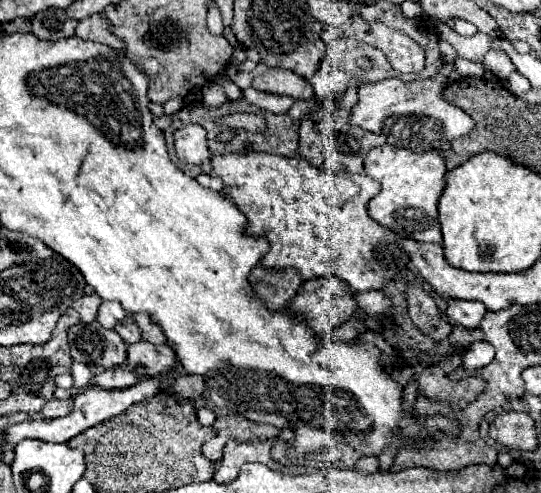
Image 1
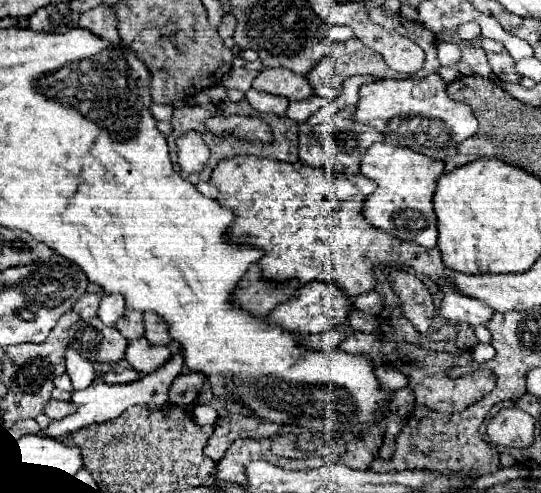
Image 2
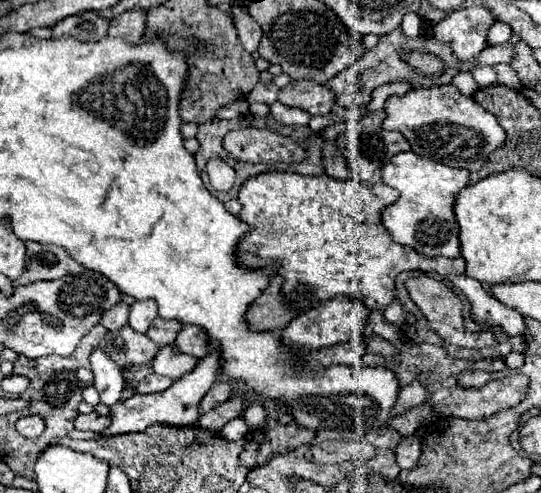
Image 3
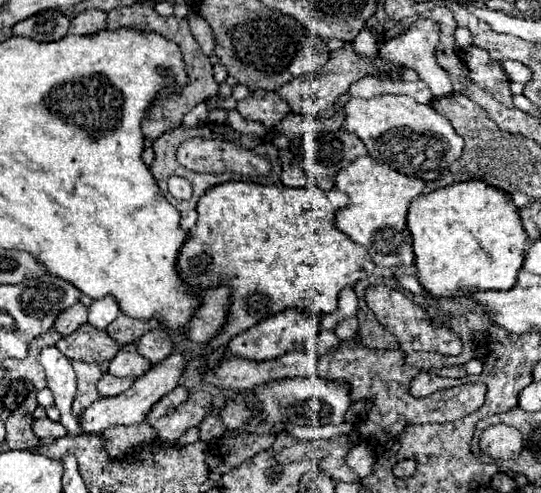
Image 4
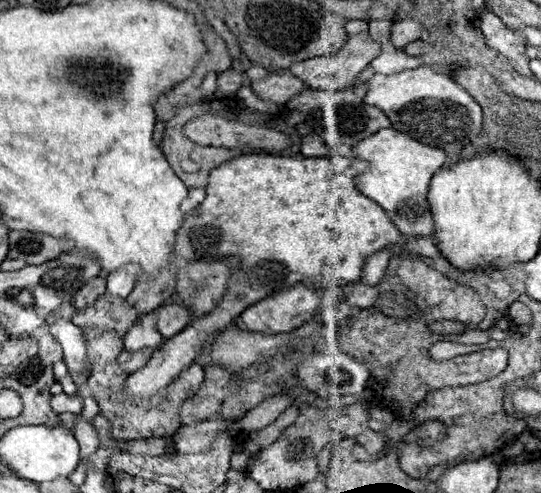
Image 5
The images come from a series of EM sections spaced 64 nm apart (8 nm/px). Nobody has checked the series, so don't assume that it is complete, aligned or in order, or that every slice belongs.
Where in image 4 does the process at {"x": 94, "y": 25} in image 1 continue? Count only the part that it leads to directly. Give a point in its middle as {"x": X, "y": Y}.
{"x": 89, "y": 22}

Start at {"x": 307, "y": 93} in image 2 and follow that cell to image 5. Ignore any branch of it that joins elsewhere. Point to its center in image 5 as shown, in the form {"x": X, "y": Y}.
{"x": 282, "y": 86}

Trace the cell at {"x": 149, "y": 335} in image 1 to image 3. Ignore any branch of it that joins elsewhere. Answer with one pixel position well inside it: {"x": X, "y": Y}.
{"x": 192, "y": 340}

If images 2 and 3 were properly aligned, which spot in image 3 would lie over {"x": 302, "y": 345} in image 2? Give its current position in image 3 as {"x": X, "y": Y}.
{"x": 330, "y": 356}

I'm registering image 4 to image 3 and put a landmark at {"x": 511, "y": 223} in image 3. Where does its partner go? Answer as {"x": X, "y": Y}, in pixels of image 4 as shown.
{"x": 467, "y": 230}

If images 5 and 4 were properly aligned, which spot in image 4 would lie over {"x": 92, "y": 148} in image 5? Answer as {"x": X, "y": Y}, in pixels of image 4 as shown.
{"x": 76, "y": 169}

